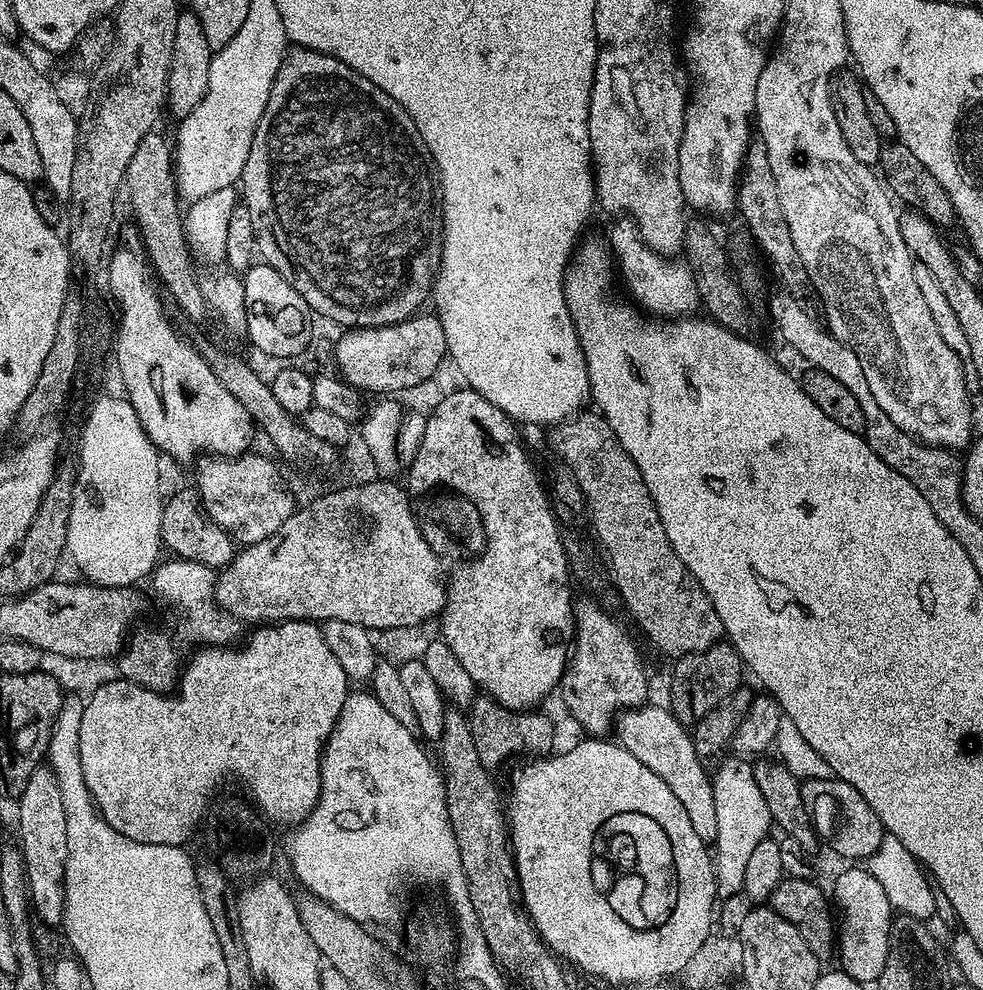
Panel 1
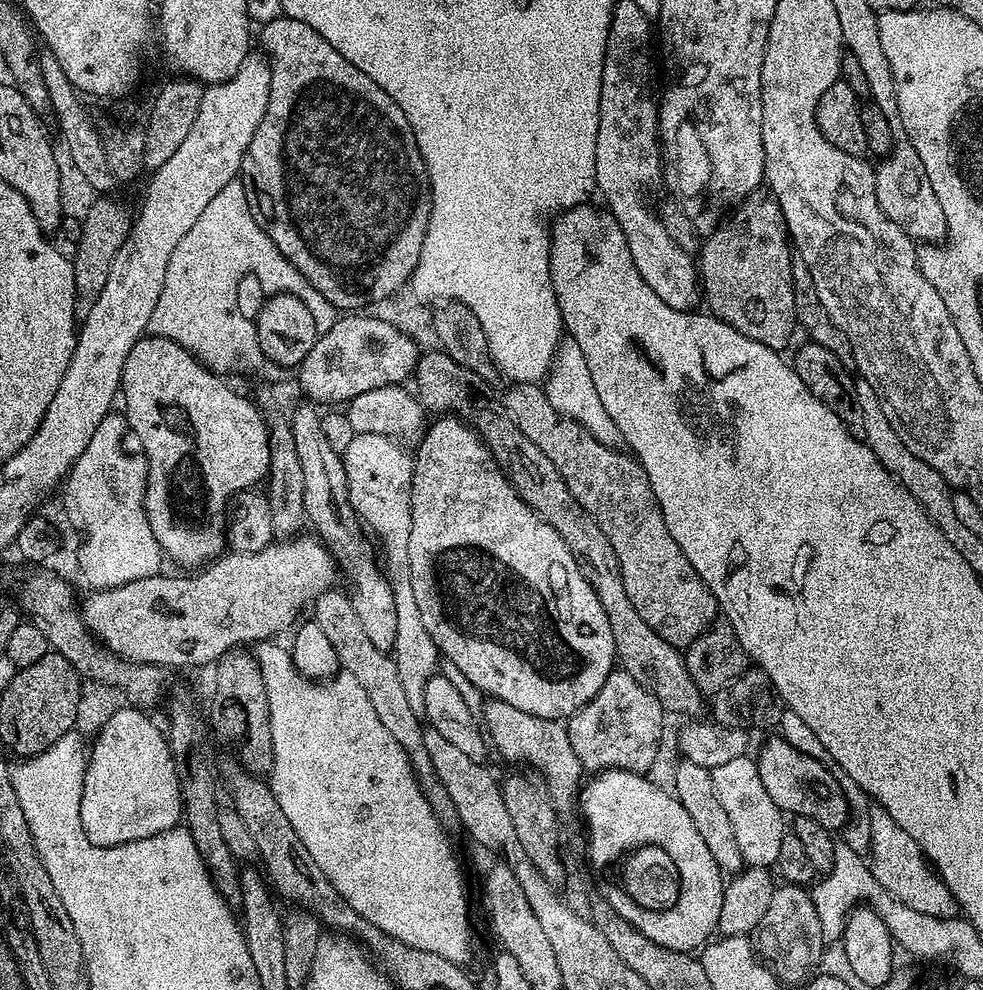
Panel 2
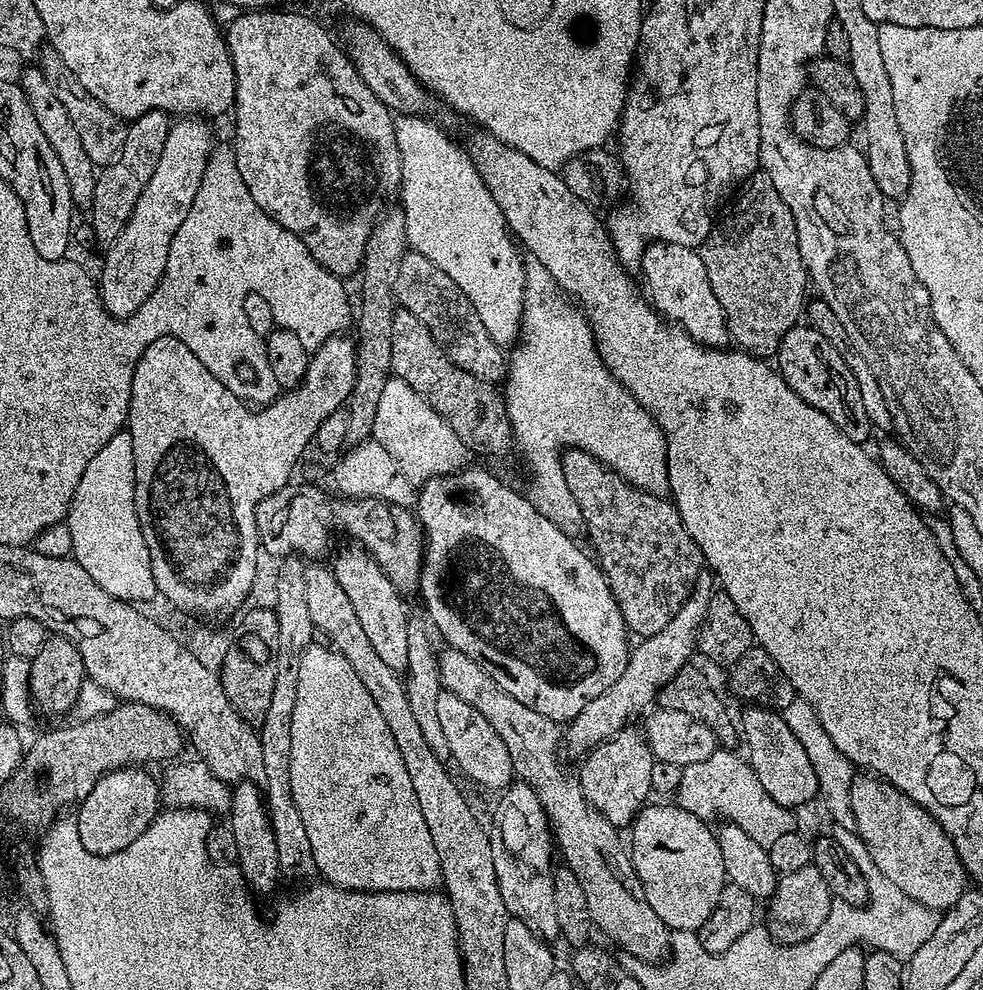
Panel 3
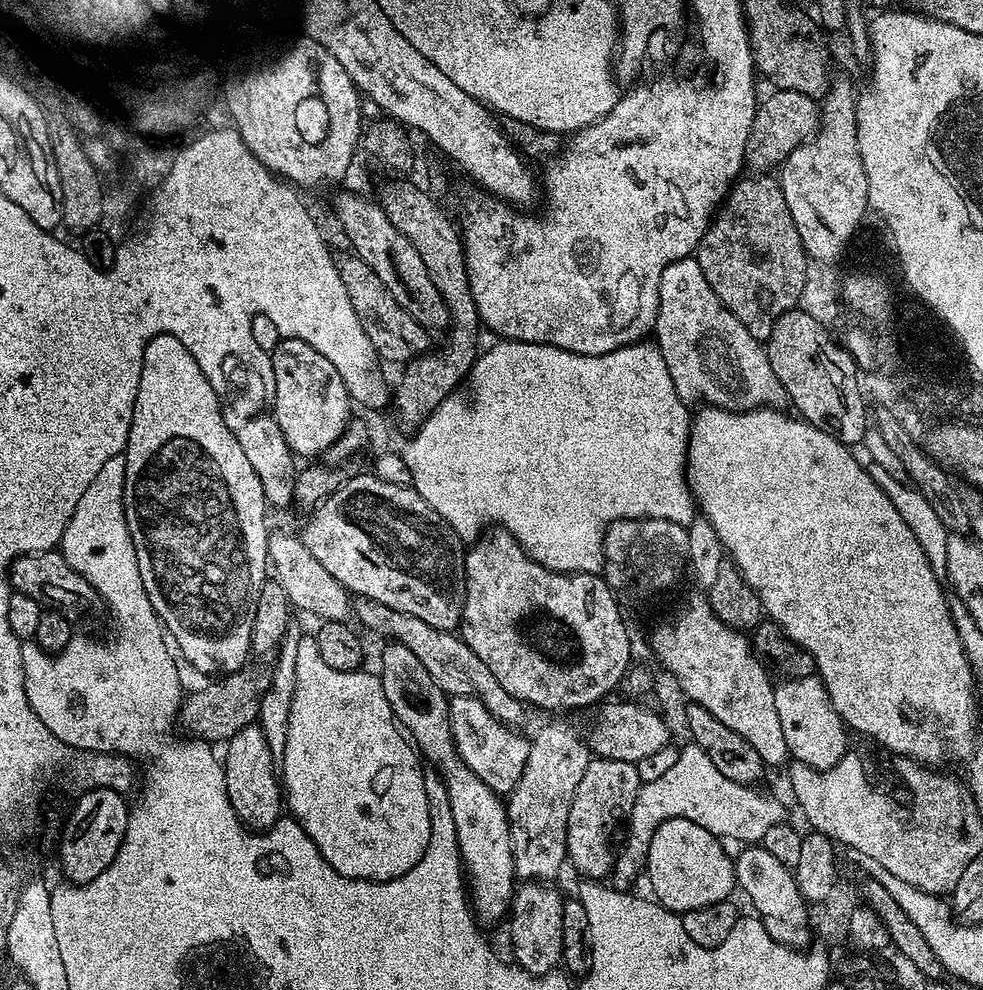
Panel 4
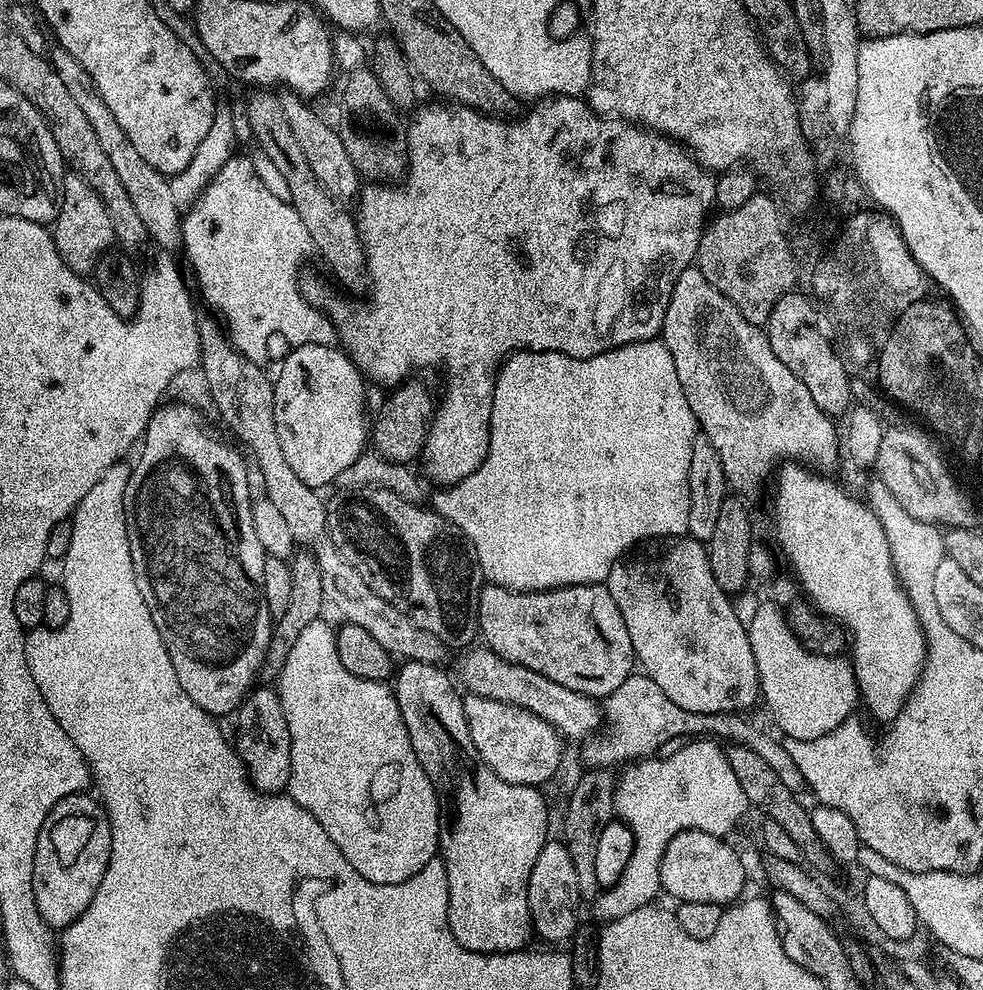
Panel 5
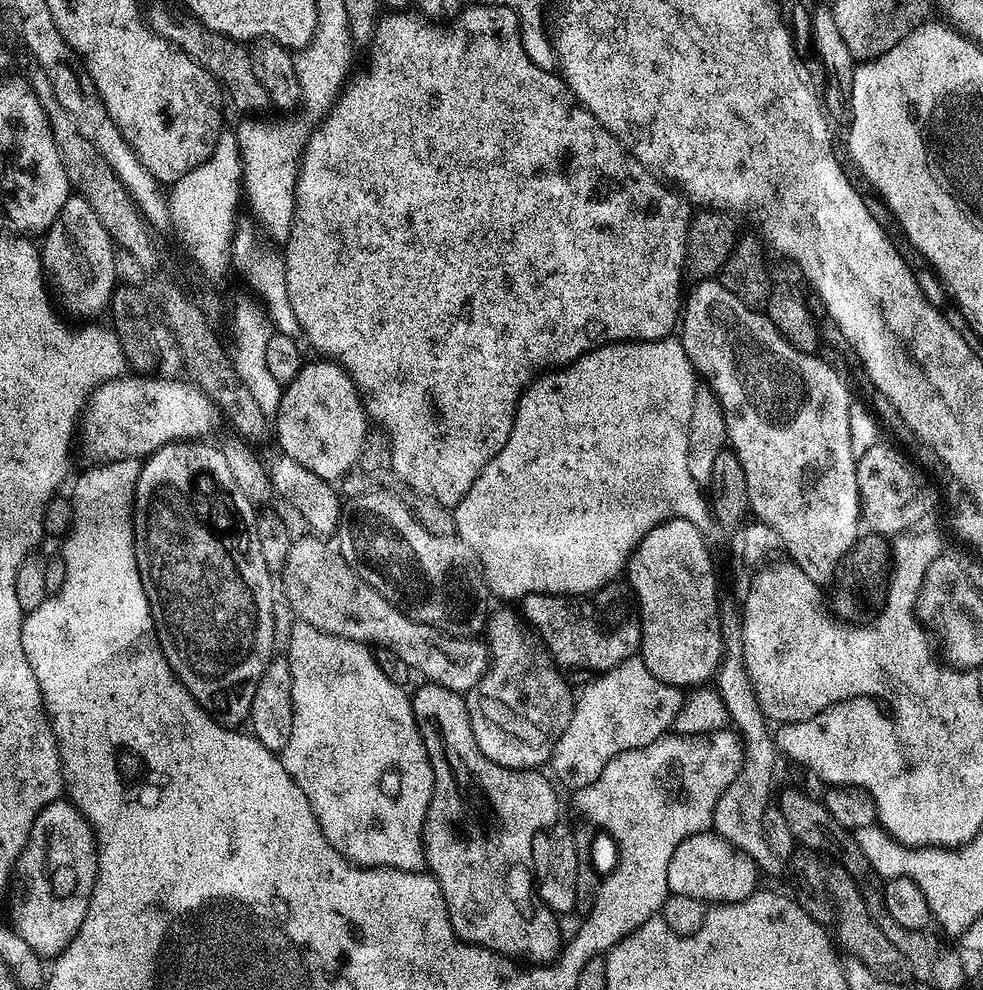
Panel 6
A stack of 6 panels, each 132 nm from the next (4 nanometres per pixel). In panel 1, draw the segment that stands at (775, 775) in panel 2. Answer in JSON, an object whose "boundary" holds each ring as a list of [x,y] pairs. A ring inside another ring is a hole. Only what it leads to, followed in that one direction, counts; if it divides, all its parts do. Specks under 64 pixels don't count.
{"boundary":[[[805,780],[800,788],[816,835],[827,847],[829,844],[838,855],[845,856],[848,862],[867,861],[874,850],[878,850],[886,835],[882,822],[878,814],[870,810],[862,794],[850,786],[847,780]]]}

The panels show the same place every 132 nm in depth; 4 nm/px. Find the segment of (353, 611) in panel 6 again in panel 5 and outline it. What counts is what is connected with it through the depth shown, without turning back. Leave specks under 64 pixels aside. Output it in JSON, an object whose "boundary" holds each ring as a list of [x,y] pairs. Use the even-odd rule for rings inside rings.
{"boundary":[[[487,646],[479,647],[468,650],[473,652],[465,651],[465,656],[456,664],[454,676],[465,693],[530,710],[530,714],[538,714],[538,718],[550,722],[550,726],[569,741],[584,742],[601,731],[602,708],[593,697],[566,690],[566,686],[558,686],[558,682],[550,682],[550,678],[534,670],[526,670],[526,666],[506,662],[506,658],[494,654]]]}

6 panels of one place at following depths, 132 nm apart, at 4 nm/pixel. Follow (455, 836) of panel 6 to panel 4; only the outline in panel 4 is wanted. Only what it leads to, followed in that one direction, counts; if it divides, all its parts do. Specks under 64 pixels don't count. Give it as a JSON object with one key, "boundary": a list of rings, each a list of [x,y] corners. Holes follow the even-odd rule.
{"boundary":[[[388,642],[383,646],[385,648],[380,656],[378,675],[382,690],[386,690],[386,702],[390,702],[397,721],[414,741],[419,755],[426,760],[428,758],[435,771],[446,782],[446,790],[450,794],[450,810],[454,810],[462,868],[474,901],[475,915],[481,921],[484,919],[488,924],[496,924],[509,915],[512,893],[518,887],[505,801],[501,793],[490,790],[490,786],[486,786],[486,782],[482,782],[482,778],[478,778],[478,774],[474,774],[474,770],[470,770],[470,766],[466,766],[466,762],[460,757],[448,713],[450,697],[441,690],[438,682],[434,682],[434,678],[430,678],[430,670],[426,670],[426,666],[418,662],[415,654],[406,650],[406,646],[395,642]]]}

